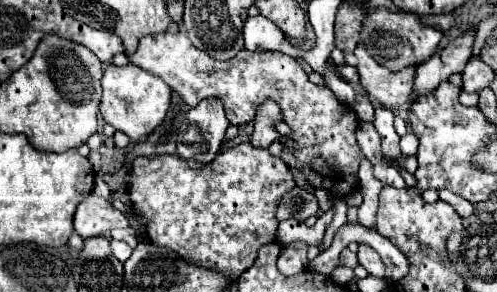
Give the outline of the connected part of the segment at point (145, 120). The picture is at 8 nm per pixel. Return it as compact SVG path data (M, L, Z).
M114 64L104 66L100 114L110 126L124 132L132 142L138 142L140 138L148 136L156 126L164 122L166 112L170 108L170 100L172 100L172 90L162 78L134 64L120 66L120 68Z

